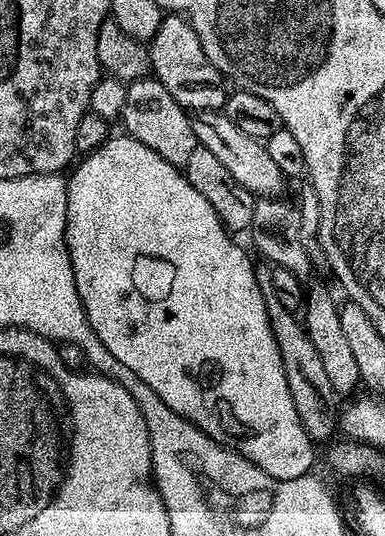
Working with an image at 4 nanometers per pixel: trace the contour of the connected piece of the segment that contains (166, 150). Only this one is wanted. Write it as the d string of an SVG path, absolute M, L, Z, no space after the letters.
M154 77L139 79L126 86L126 105L122 105L122 113L119 122L124 123L123 130L142 141L158 157L170 161L170 165L183 168L186 161L190 161L190 153L194 153L197 141L194 137L192 120L189 112L166 90L166 85Z

